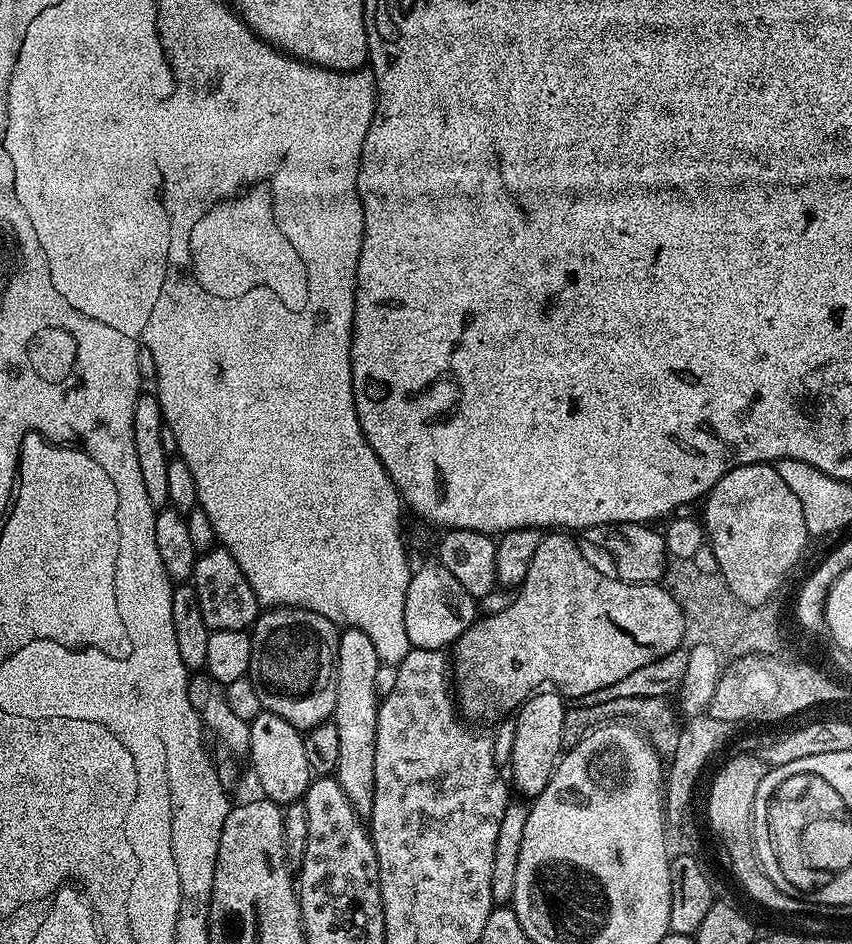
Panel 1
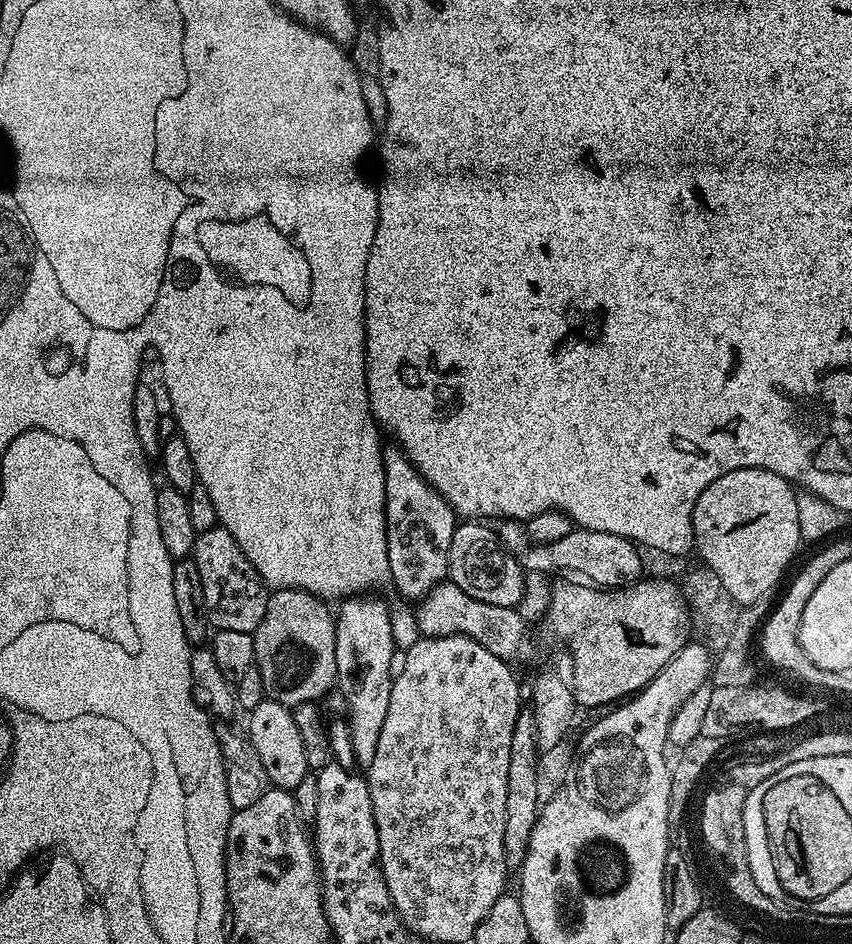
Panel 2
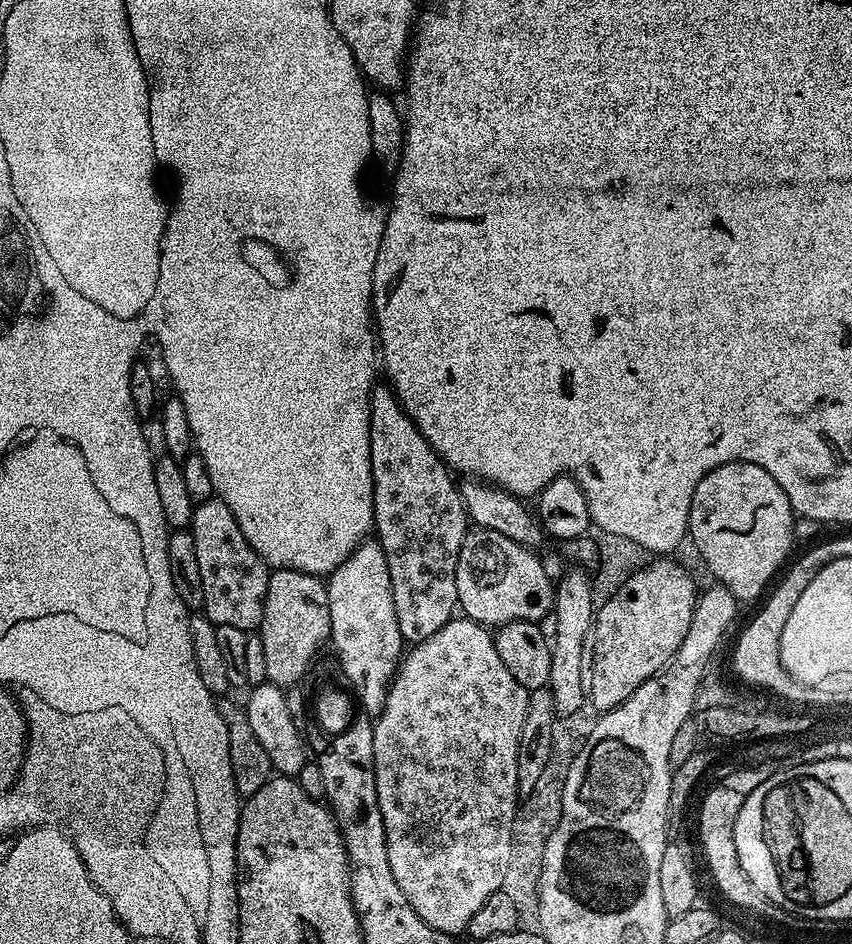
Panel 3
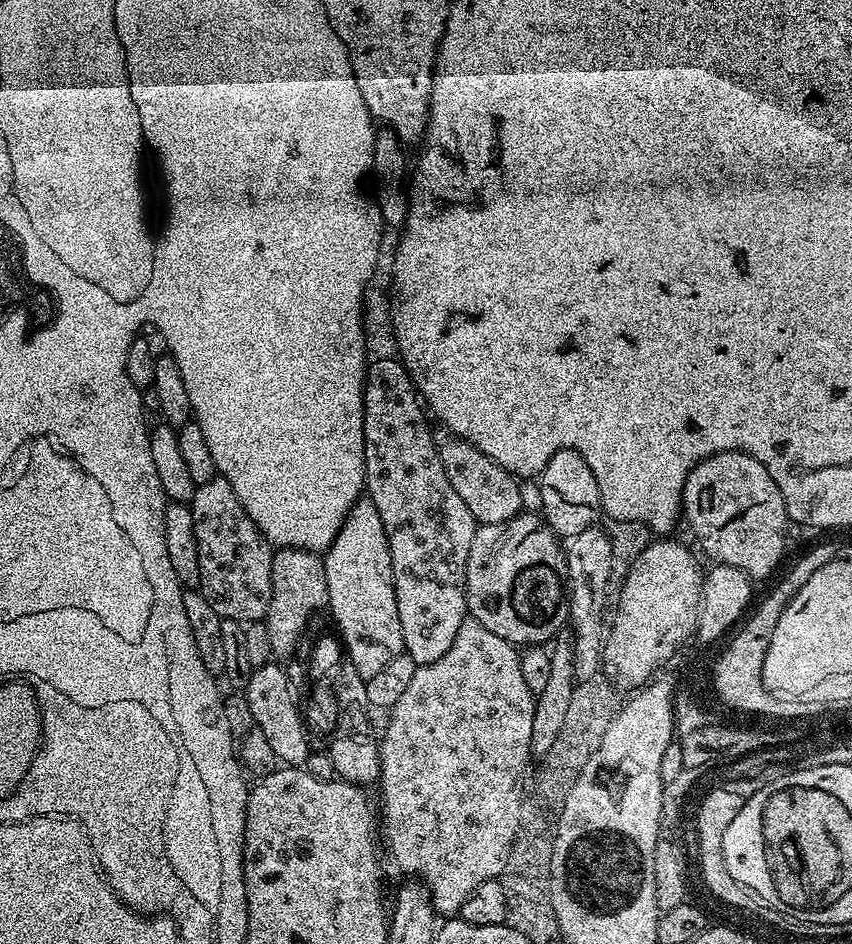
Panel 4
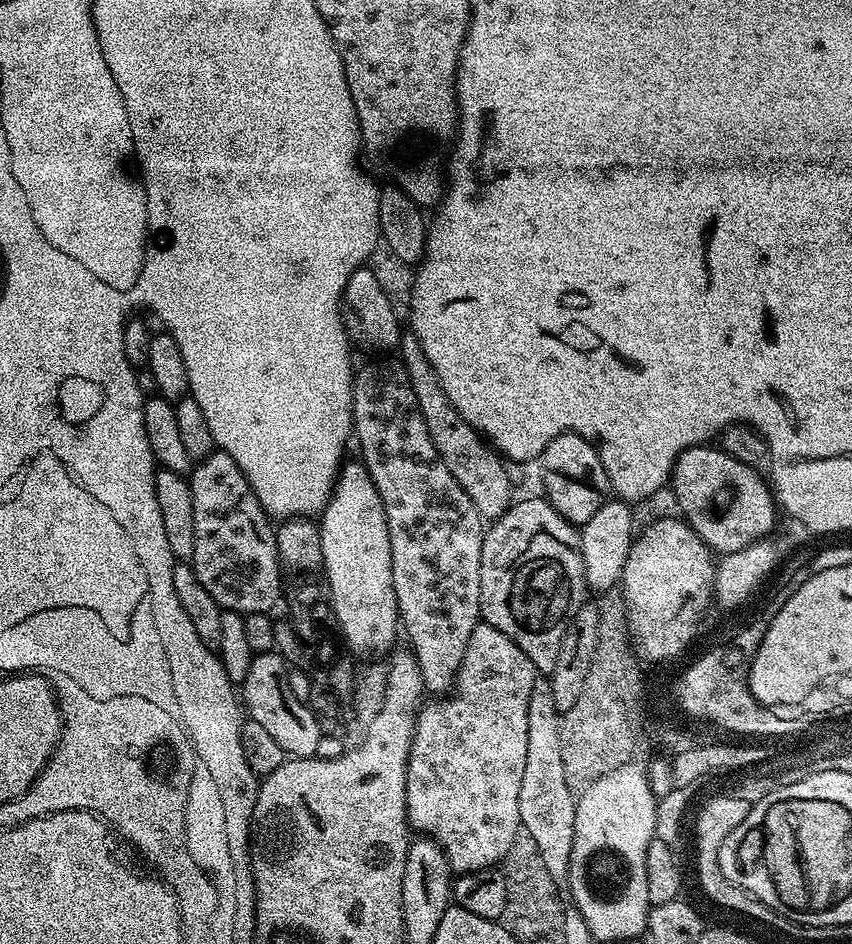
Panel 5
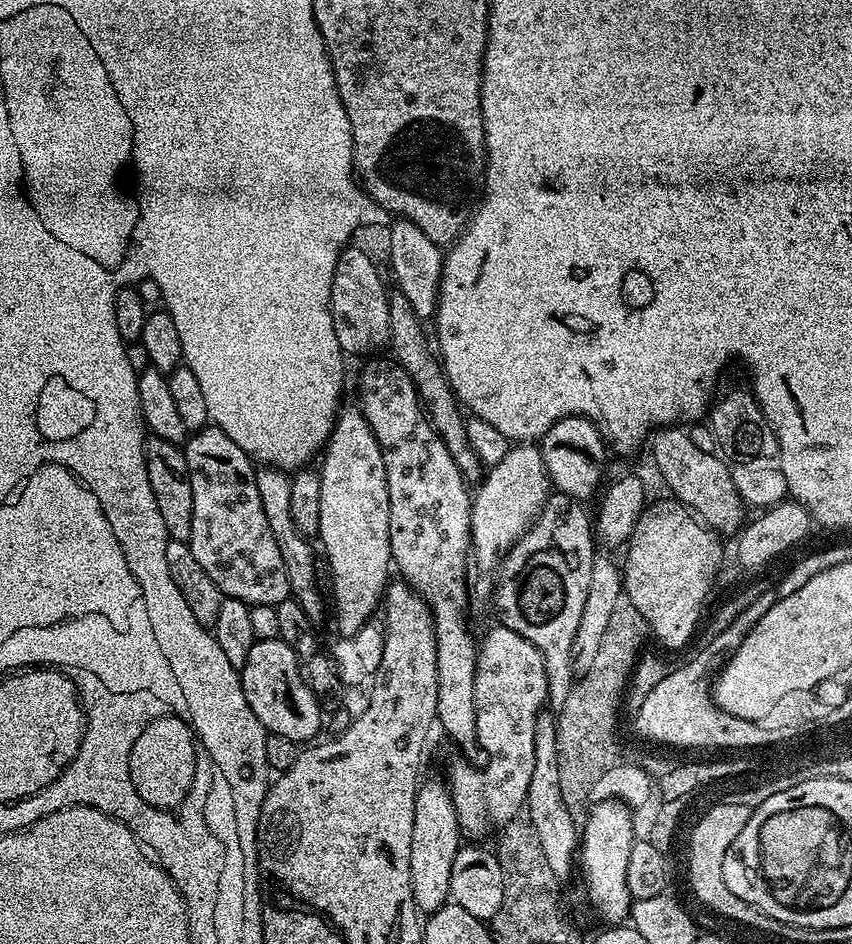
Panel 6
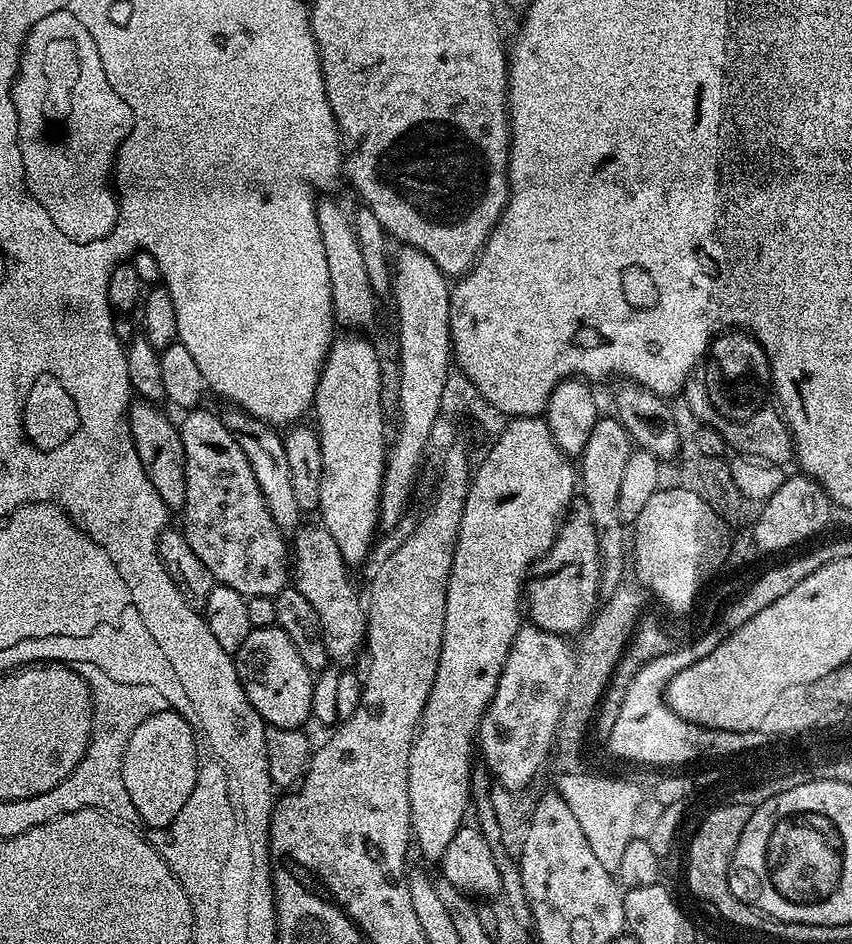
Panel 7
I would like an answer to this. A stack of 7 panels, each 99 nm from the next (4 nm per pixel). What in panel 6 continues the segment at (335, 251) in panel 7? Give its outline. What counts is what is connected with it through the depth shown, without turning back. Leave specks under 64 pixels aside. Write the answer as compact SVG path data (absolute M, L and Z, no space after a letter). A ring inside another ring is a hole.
M348 246L341 253L334 270L333 285L330 286L330 310L334 318L334 334L338 337L338 346L349 357L371 357L388 348L390 338L390 306L388 305L389 289L384 288L384 280L376 269L376 264L360 248Z

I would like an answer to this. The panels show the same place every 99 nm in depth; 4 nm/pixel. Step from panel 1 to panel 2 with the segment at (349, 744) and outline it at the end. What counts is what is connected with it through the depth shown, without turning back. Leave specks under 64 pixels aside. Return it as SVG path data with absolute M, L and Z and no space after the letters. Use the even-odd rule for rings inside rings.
M372 594L349 596L339 605L336 621L336 683L348 703L348 733L357 765L374 762L374 750L378 746L378 734L382 734L382 722L386 722L386 709L390 706L390 690L394 679L392 652L397 651L392 638L392 614L389 605L375 600Z

